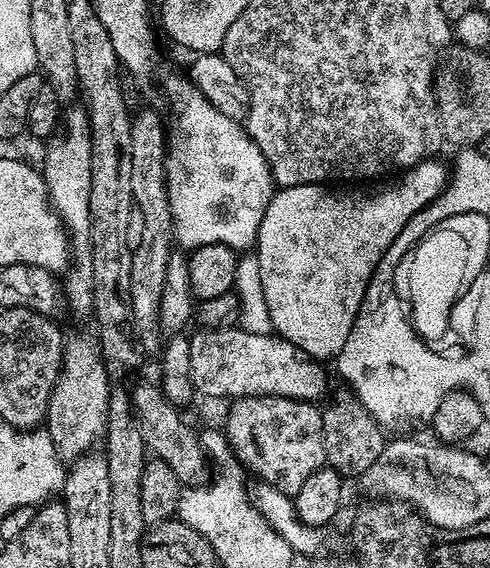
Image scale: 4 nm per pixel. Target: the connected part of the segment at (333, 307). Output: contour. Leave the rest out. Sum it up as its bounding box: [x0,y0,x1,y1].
[255,159,451,358]

